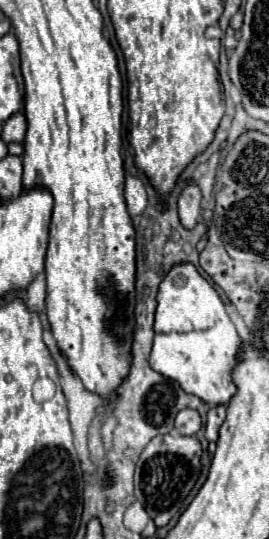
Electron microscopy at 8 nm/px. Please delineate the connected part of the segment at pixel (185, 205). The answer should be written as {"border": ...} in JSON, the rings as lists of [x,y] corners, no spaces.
{"border":[[[188,184],[178,198],[178,214],[184,228],[190,230],[198,224],[200,208],[202,208],[202,192],[196,184]]]}

